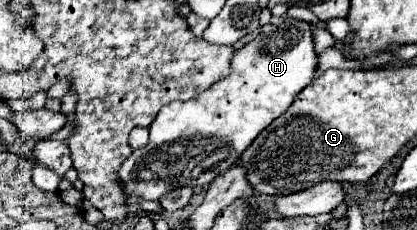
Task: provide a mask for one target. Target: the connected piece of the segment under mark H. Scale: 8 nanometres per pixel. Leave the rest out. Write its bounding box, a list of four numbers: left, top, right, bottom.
[119,18,317,200]

